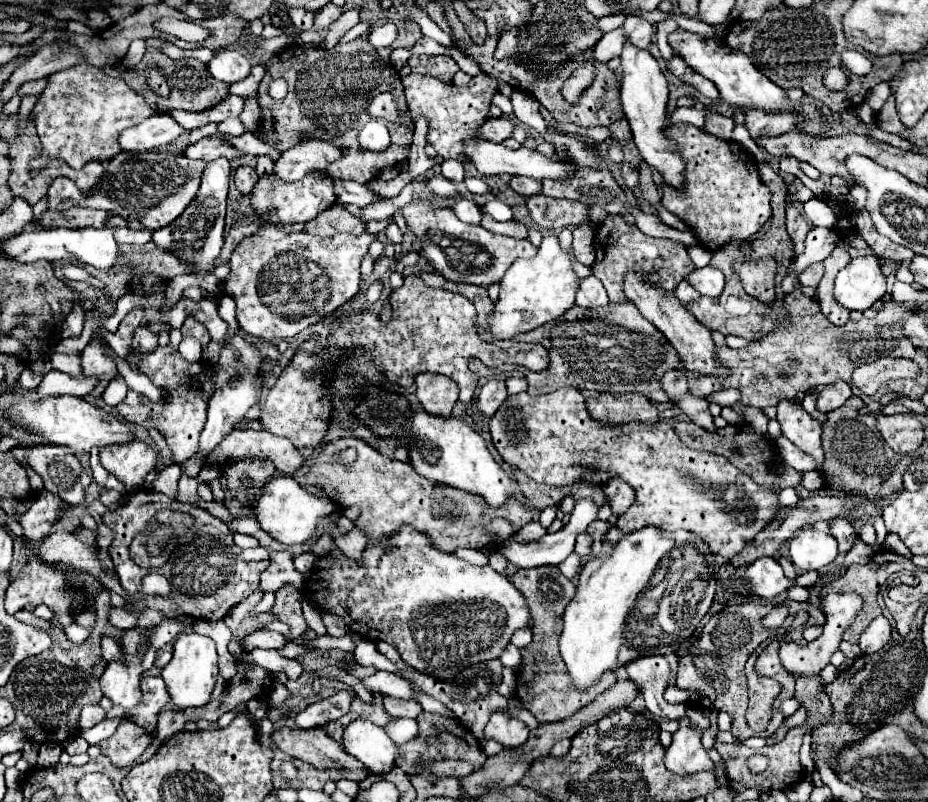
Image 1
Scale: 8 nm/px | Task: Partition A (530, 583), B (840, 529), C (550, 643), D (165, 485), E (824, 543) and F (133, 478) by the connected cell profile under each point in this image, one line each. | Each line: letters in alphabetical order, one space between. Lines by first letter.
A C
B
D
E
F

